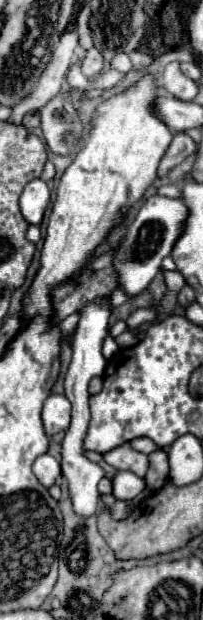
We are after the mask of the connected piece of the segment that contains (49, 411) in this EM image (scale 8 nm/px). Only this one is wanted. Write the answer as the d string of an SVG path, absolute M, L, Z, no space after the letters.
M49 395L43 405L43 427L47 437L51 439L55 433L65 431L71 421L71 403L65 395Z

